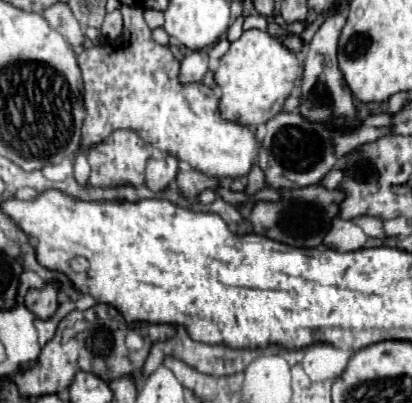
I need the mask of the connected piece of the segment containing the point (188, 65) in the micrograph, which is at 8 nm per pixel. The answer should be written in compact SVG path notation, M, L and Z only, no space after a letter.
M198 50L198 52L190 52L184 56L184 60L180 62L178 78L182 84L200 82L206 72L208 72L208 54L206 50Z

